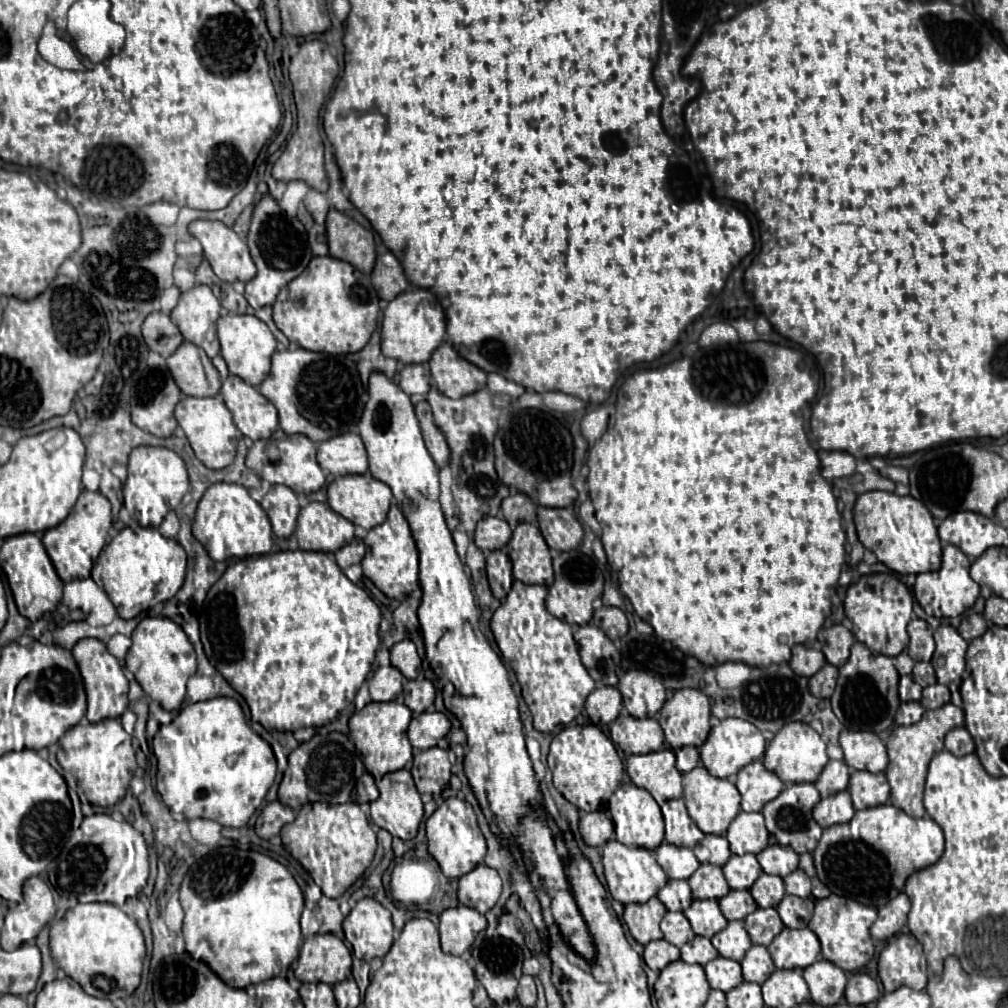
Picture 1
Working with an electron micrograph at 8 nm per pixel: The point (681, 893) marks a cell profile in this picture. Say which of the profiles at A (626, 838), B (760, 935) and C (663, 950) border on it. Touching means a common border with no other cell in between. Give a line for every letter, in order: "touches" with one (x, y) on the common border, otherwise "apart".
A: apart
B: apart
C: apart

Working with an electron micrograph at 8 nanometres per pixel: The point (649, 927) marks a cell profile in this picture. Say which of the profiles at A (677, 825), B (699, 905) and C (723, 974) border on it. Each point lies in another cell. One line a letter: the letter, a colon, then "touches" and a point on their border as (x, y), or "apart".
A: apart
B: apart
C: apart

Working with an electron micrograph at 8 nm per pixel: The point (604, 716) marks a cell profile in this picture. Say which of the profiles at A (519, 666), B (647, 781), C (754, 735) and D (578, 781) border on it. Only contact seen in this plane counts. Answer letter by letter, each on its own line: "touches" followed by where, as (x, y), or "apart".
A: touches (587, 697)
B: apart
C: apart
D: touches (595, 724)

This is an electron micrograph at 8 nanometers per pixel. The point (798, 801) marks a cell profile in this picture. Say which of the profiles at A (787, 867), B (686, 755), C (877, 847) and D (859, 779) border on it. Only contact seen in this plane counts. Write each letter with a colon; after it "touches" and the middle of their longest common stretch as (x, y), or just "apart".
A: touches (787, 846)
B: apart
C: touches (818, 841)
D: apart

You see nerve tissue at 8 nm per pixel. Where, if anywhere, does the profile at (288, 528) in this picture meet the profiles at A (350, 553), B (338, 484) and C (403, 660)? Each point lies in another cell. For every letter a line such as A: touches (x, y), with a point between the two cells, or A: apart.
A: apart
B: apart
C: apart

